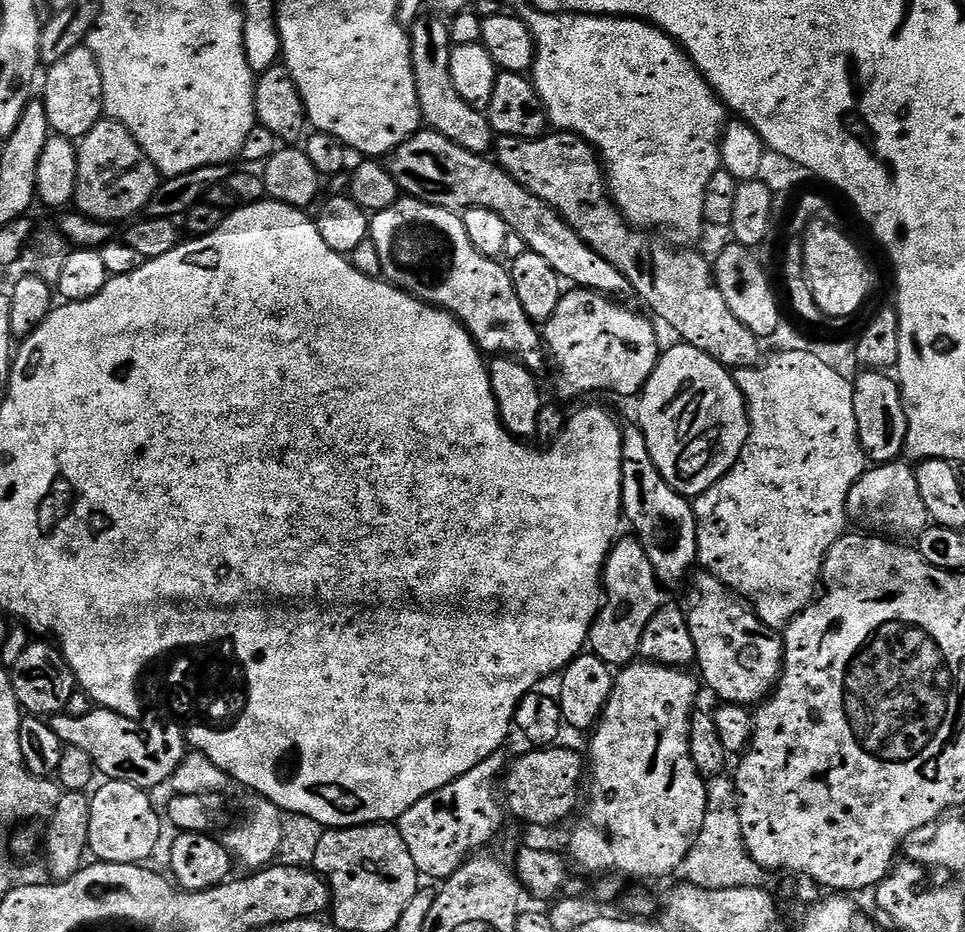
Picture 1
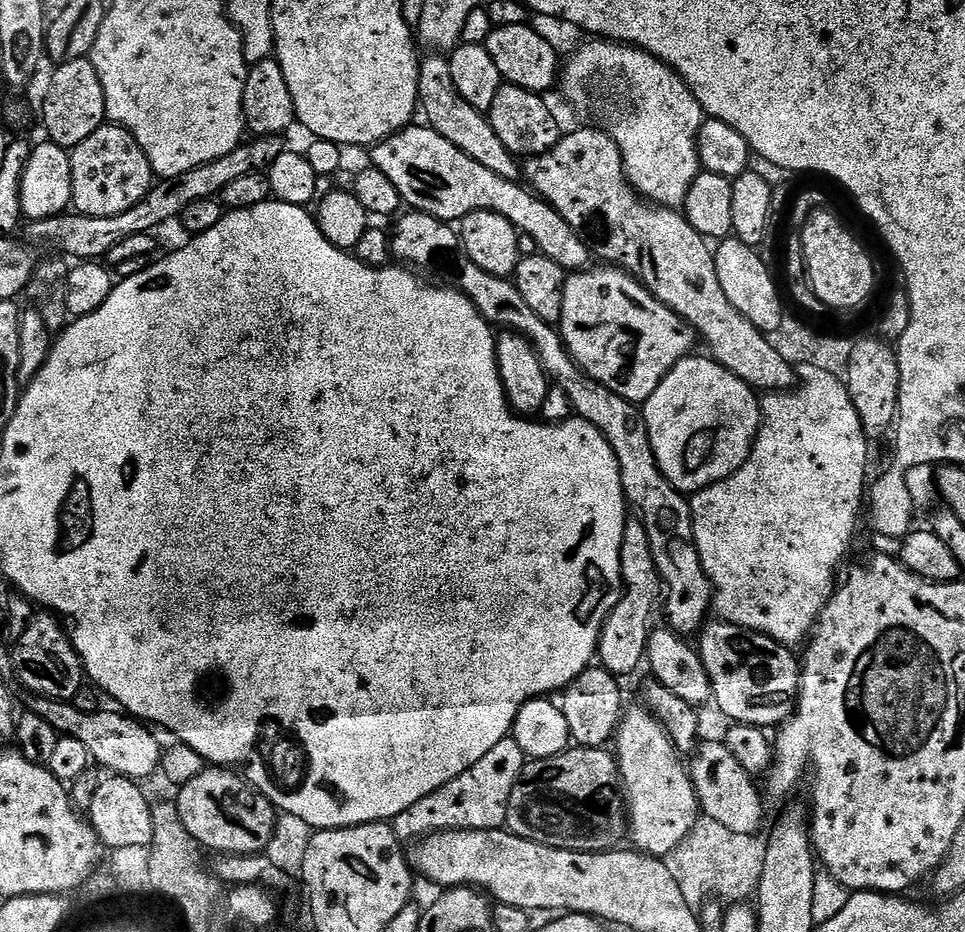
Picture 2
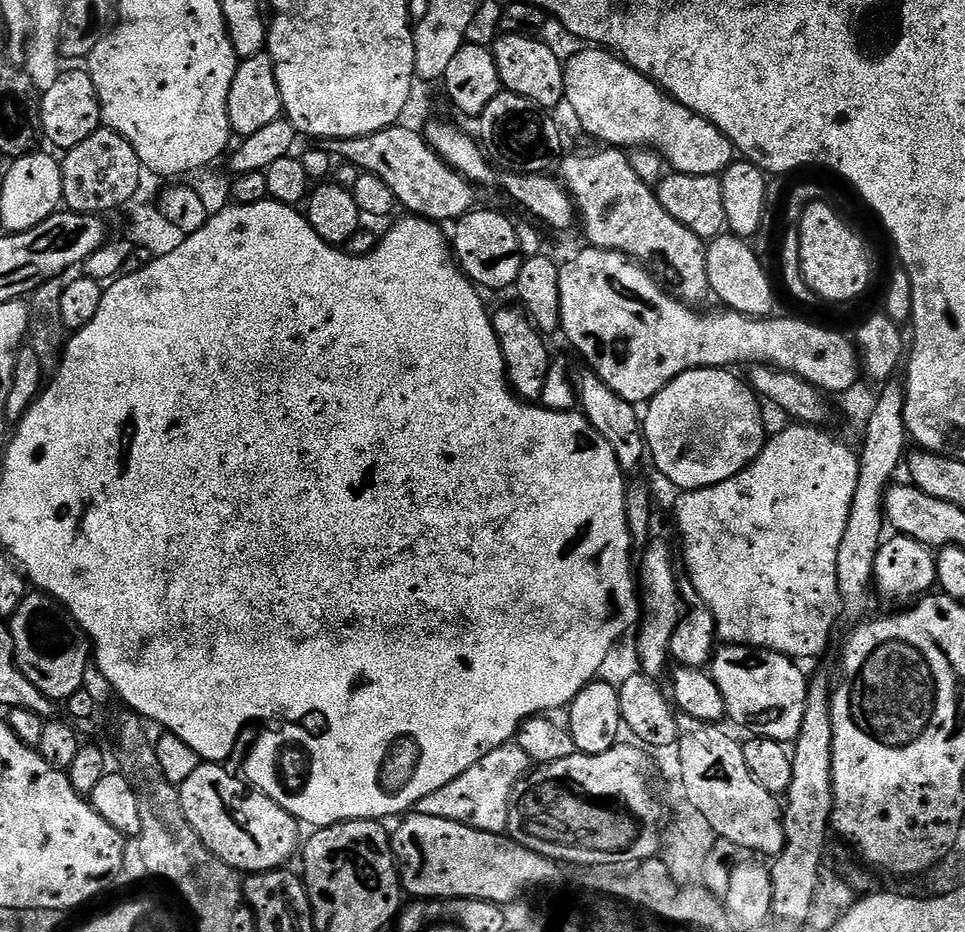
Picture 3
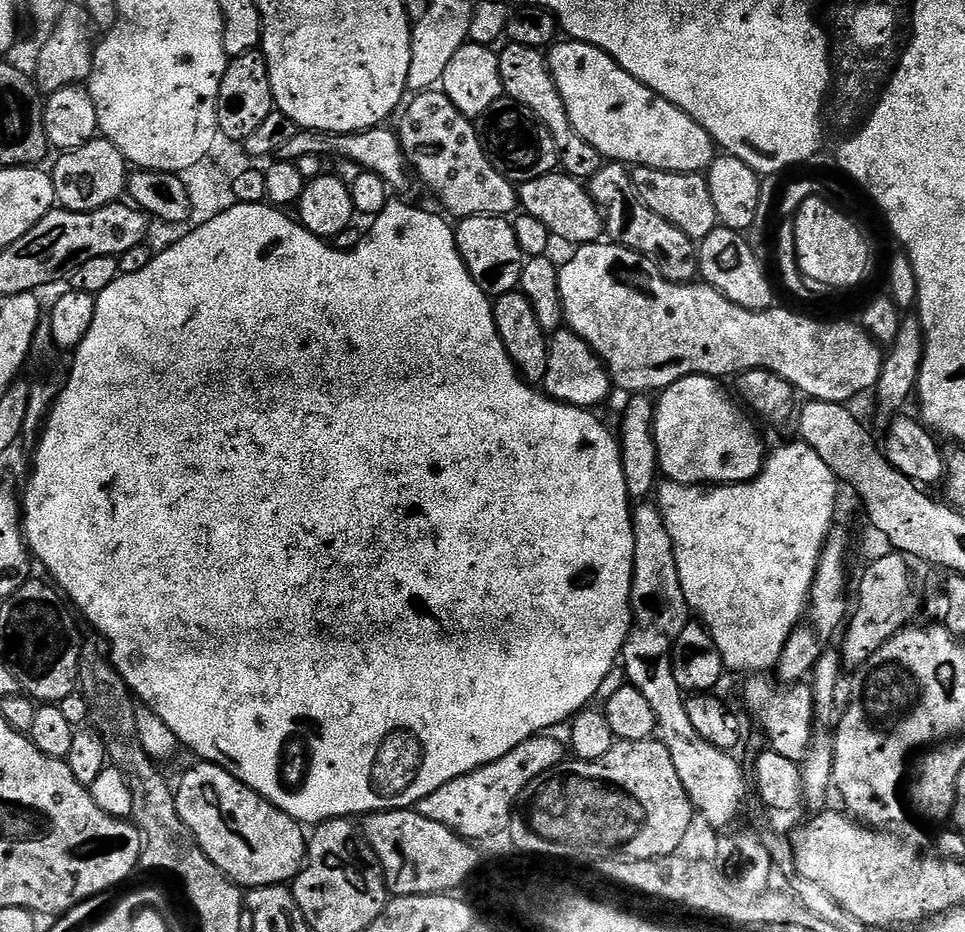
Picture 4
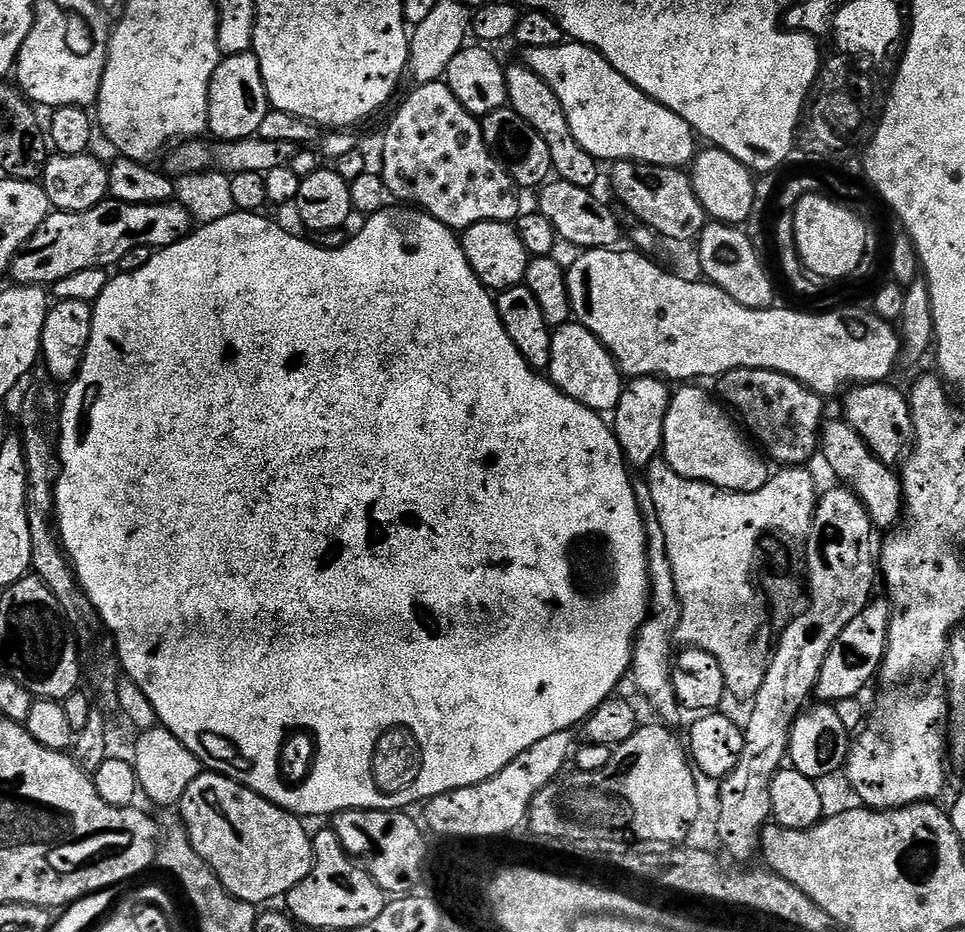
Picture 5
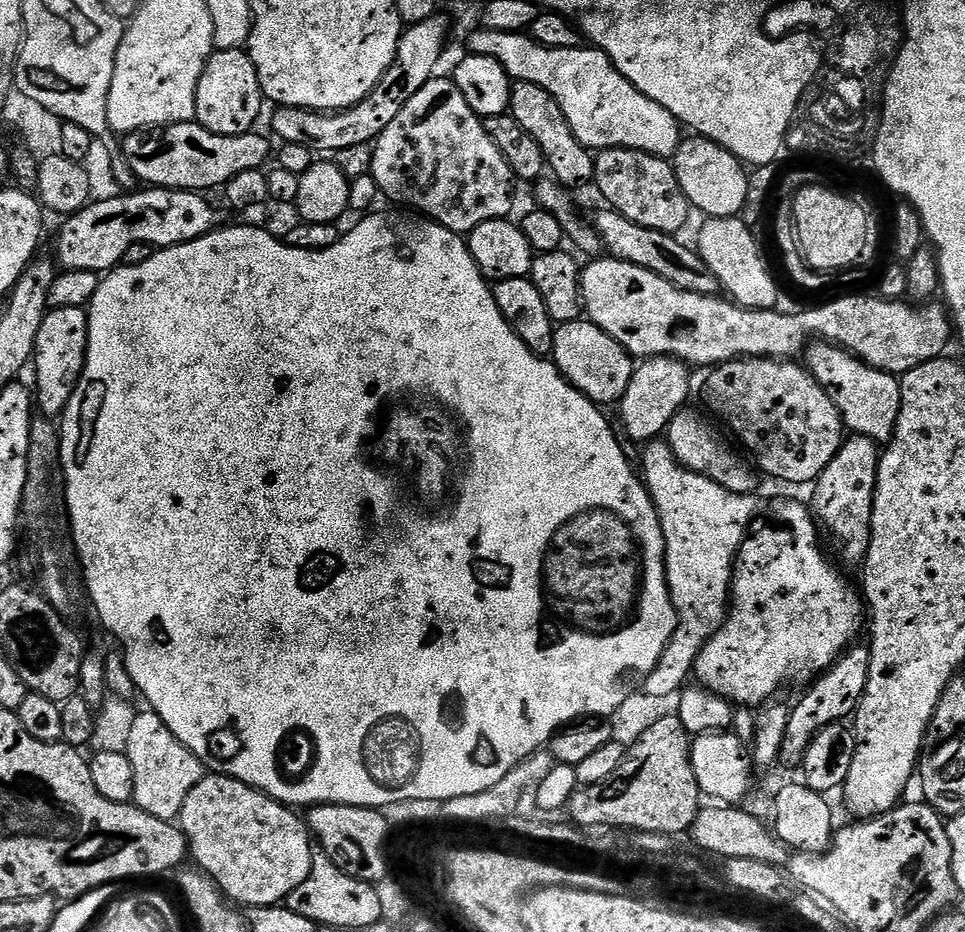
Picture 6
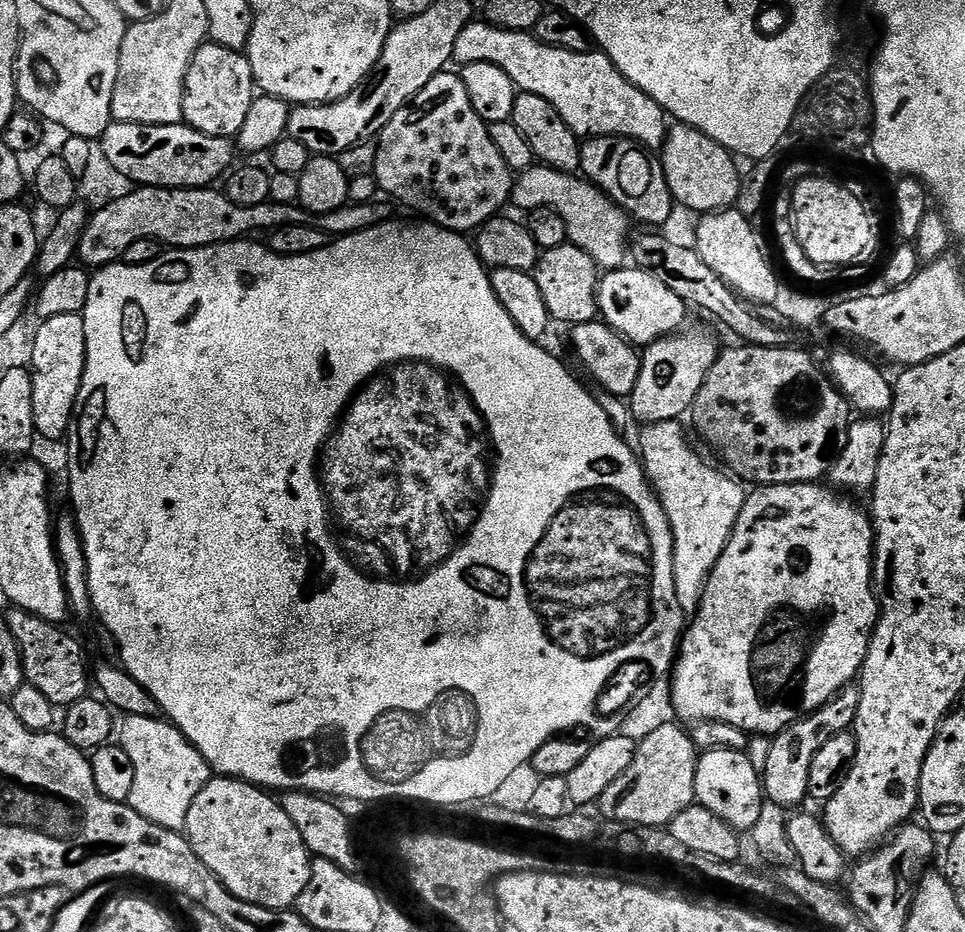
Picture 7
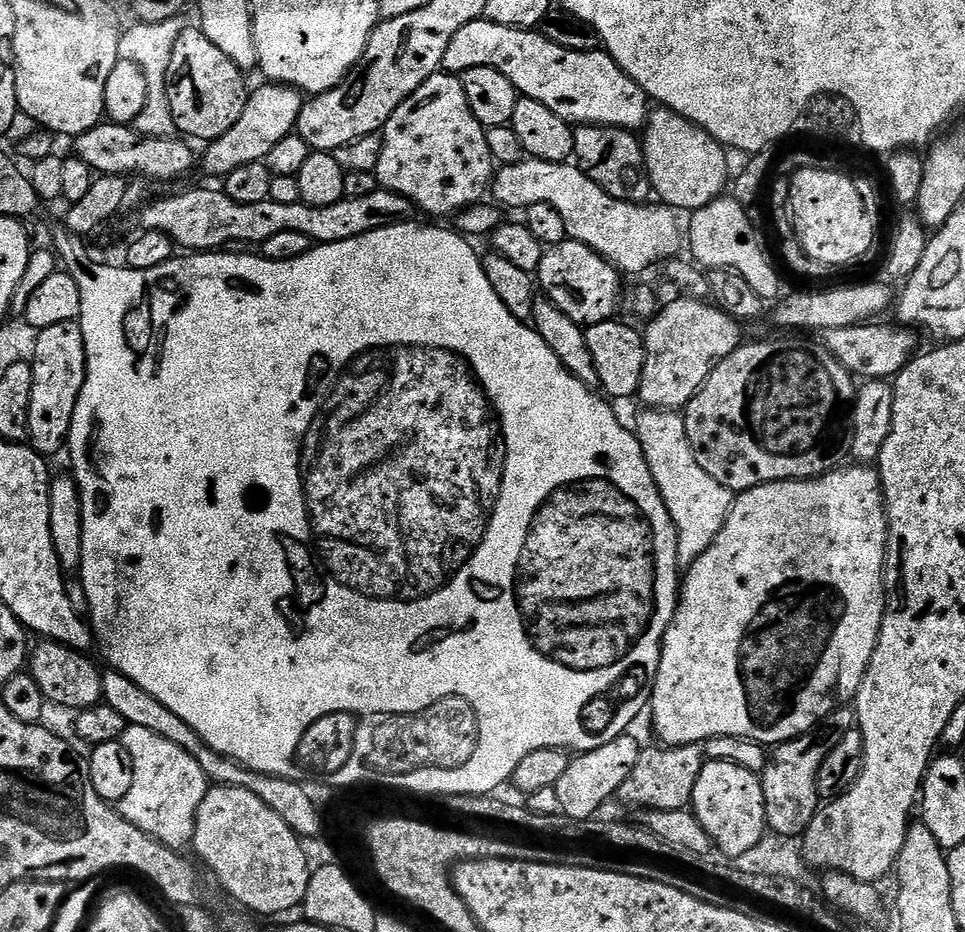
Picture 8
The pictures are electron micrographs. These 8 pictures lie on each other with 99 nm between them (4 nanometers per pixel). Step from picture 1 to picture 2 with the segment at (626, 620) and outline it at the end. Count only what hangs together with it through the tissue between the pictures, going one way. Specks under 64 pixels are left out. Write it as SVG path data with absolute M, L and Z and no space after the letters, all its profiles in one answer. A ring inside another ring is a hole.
M628 518L624 521L620 578L622 595L614 610L604 620L604 628L600 632L598 660L613 676L625 678L624 676L630 675L639 664L645 663L648 633L654 624L652 607L656 604L656 591L661 591L662 588L660 575L650 554L650 538L646 538L646 526L639 518Z

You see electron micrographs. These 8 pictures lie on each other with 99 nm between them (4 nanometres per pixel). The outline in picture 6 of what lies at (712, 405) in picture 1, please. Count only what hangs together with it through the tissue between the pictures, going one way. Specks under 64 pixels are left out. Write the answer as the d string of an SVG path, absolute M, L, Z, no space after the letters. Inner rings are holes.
M681 410L668 425L666 433L668 444L672 447L672 452L678 458L678 462L686 465L692 472L718 482L718 486L734 494L747 496L755 493L757 491L755 488L759 486L761 480L757 469L747 459L744 461L698 413L688 411Z

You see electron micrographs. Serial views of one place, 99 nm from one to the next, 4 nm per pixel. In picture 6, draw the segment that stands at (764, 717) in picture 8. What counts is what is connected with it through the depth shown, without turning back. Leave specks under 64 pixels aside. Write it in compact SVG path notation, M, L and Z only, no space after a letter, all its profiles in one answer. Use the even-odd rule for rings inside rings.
M776 500L772 504L772 524L769 528L757 527L755 531L744 537L744 545L741 546L736 554L736 562L732 569L732 590L730 593L730 607L728 618L724 625L720 627L712 637L706 642L706 646L698 654L694 665L694 676L703 687L708 688L714 694L718 694L723 700L731 702L733 705L756 704L755 706L764 706L773 699L772 696L787 680L792 680L797 676L800 680L811 681L817 674L823 674L835 664L839 656L844 655L849 648L857 643L856 635L860 632L860 627L866 624L866 604L862 599L861 593L839 572L831 559L824 557L824 552L820 549L820 536L817 521L810 511L807 503L799 504L796 500Z

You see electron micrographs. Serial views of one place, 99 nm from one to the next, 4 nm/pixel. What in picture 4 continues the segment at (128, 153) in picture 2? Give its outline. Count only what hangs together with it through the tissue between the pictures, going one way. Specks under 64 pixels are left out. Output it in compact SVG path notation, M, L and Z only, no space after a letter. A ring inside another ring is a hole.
M97 138L78 150L65 152L55 158L56 165L50 168L50 175L54 182L56 203L63 211L93 212L108 204L117 203L125 195L130 165L118 146L114 146L109 140Z

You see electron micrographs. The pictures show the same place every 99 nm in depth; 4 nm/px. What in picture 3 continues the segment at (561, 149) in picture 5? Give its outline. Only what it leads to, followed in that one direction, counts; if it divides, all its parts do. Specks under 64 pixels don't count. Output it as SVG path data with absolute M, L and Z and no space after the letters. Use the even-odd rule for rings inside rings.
M505 32L496 37L490 51L498 66L500 83L507 91L522 94L522 98L530 98L530 102L549 110L556 110L559 104L565 103L565 61L559 60L540 38L535 35Z

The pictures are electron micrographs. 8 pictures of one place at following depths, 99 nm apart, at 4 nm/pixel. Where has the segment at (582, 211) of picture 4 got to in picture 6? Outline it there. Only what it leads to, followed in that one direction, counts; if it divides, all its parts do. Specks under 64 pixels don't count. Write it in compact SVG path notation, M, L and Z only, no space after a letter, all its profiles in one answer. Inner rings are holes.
M613 208L601 209L592 217L592 225L600 236L603 249L613 259L650 269L656 276L690 293L713 296L721 291L716 275L706 266L699 253L689 252L685 247L681 247L671 233L638 226Z

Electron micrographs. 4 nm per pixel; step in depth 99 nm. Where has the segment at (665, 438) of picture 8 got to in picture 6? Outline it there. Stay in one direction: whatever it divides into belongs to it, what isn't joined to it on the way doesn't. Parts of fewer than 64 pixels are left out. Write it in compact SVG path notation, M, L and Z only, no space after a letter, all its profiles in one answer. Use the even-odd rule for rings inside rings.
M664 438L647 441L639 453L638 464L662 526L664 569L680 618L658 666L644 679L642 692L667 701L668 696L675 697L685 687L684 679L693 675L698 654L728 618L732 569L744 537L753 527L757 497L734 494L718 486L718 482L692 472L678 462Z

